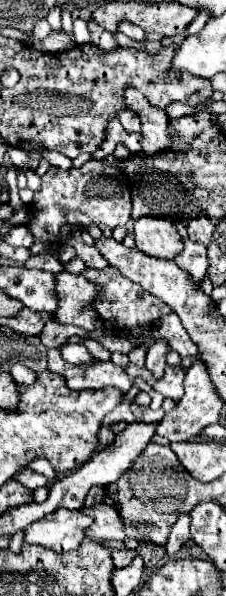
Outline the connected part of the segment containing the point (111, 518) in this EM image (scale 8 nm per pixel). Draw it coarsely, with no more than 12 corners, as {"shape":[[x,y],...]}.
{"shape":[[110,504],[82,508],[92,516],[90,540],[124,540],[122,520]]}

